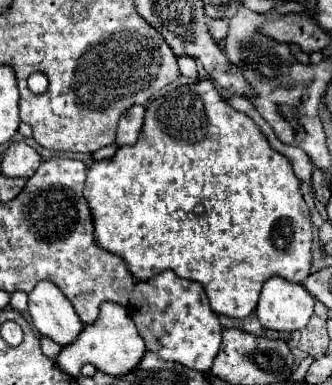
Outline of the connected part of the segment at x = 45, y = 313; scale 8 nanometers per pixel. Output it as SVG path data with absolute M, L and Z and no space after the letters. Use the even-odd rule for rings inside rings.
M48 280L38 282L28 294L28 312L34 328L60 346L74 342L84 328L70 300Z

